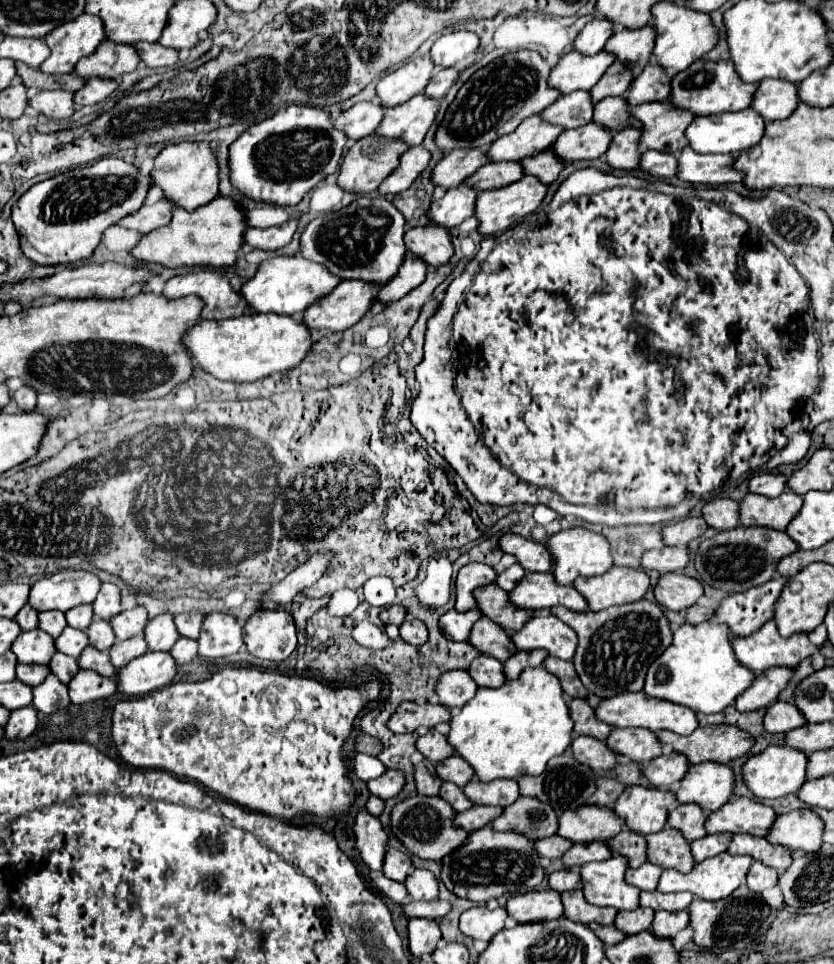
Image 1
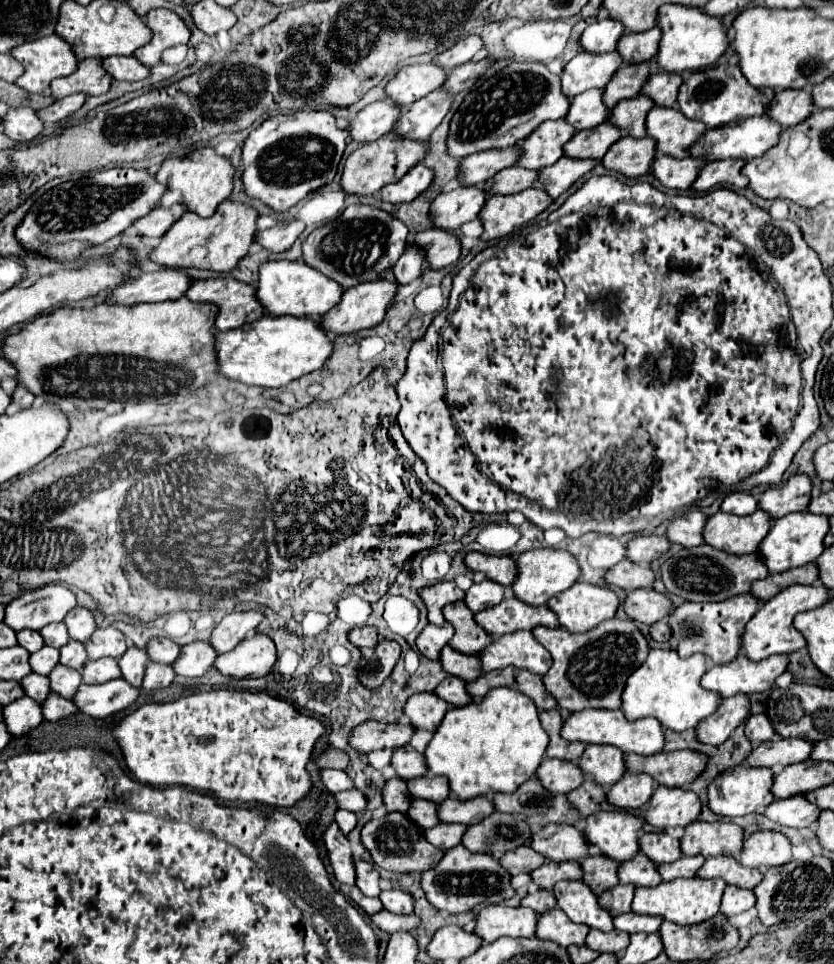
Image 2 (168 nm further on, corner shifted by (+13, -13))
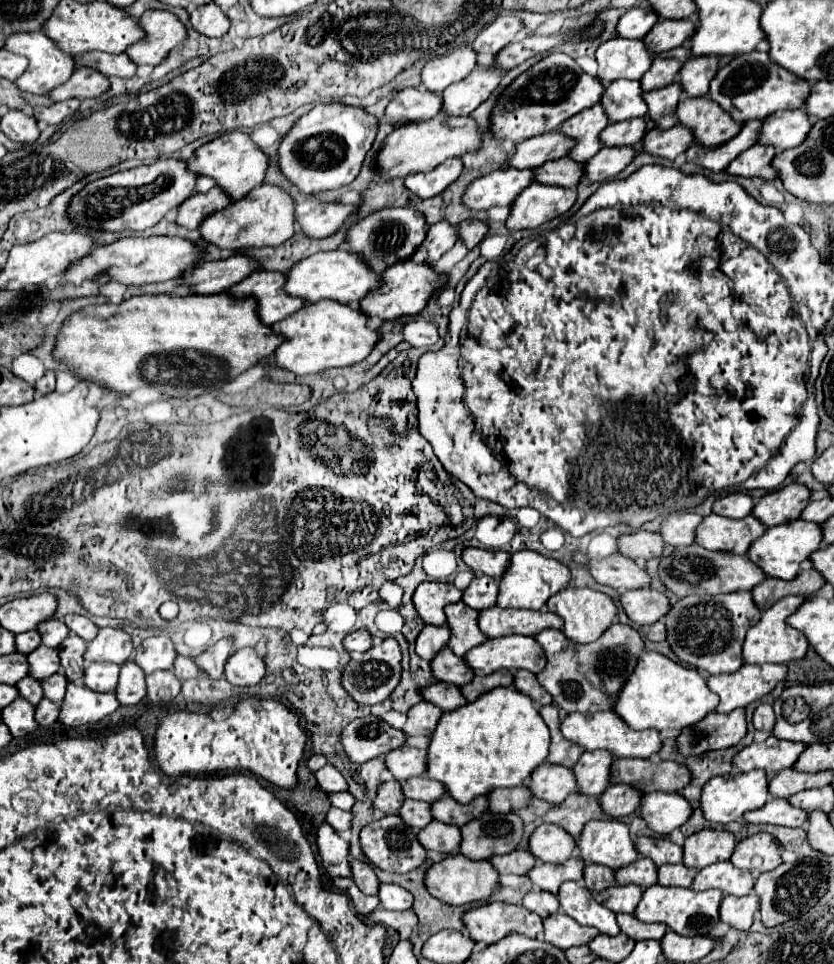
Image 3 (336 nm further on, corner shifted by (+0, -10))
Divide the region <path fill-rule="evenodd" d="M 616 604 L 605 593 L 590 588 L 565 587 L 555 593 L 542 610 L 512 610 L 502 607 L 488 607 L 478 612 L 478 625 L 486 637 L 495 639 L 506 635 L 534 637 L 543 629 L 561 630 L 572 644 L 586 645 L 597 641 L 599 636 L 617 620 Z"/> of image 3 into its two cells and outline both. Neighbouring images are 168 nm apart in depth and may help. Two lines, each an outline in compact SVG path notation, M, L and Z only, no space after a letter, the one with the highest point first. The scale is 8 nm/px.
M565 587L547 601L545 609L556 613L560 619L563 619L560 630L566 639L577 645L586 645L597 641L599 636L603 635L603 632L618 620L618 608L611 597L590 588Z
M494 606L478 612L478 625L491 639L506 635L534 637L543 629L562 629L563 619L546 609L512 610Z

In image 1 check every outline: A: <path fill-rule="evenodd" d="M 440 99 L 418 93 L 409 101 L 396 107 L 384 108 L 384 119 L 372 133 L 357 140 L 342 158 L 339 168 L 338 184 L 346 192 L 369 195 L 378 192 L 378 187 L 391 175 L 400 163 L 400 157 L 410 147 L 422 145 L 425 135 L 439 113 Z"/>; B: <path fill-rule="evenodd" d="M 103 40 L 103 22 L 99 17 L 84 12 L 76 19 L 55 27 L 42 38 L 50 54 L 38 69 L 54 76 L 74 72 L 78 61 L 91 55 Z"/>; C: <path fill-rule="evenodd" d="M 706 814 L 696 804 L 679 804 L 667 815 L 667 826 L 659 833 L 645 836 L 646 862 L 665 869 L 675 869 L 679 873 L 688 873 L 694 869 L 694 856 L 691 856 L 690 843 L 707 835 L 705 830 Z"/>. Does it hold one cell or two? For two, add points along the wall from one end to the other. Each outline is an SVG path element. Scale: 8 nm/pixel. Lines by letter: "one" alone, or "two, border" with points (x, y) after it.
A: two, border (376, 134), (386, 137), (398, 137), (410, 146)
B: one
C: two, border (667, 826), (675, 828), (689, 844)

